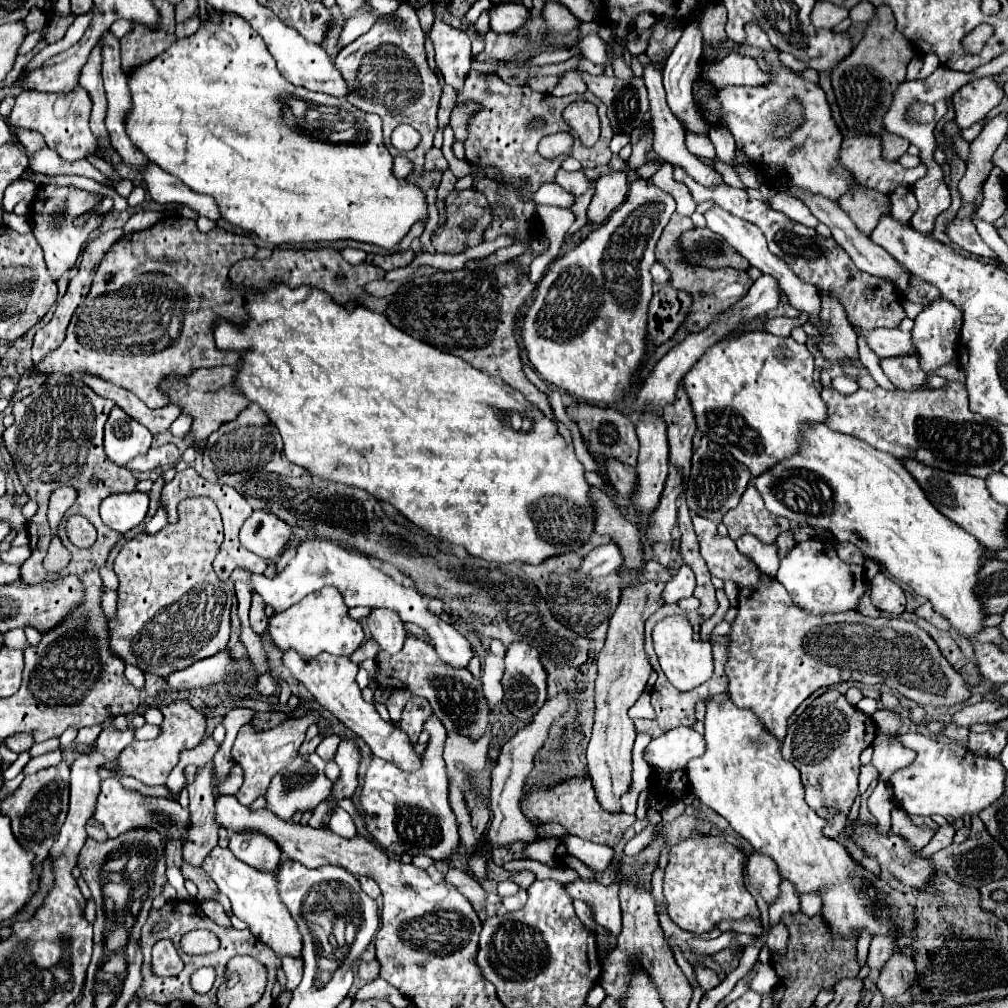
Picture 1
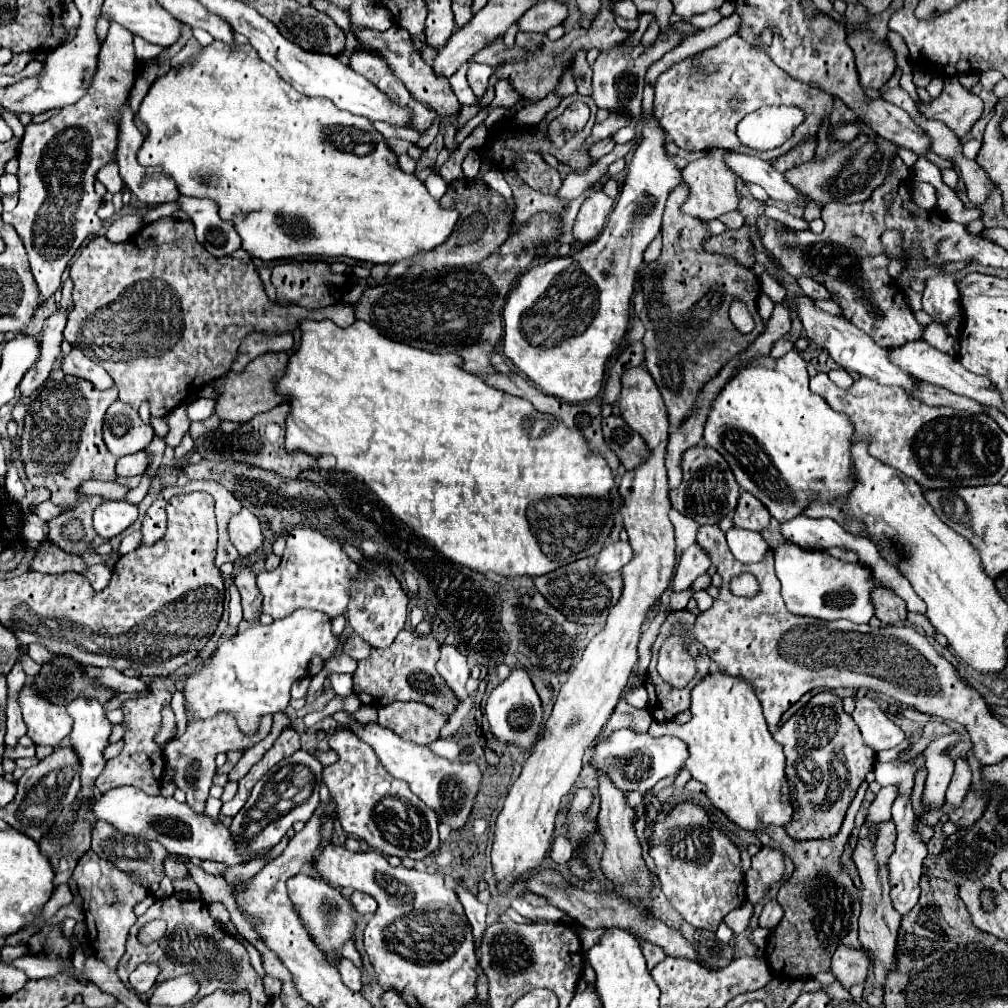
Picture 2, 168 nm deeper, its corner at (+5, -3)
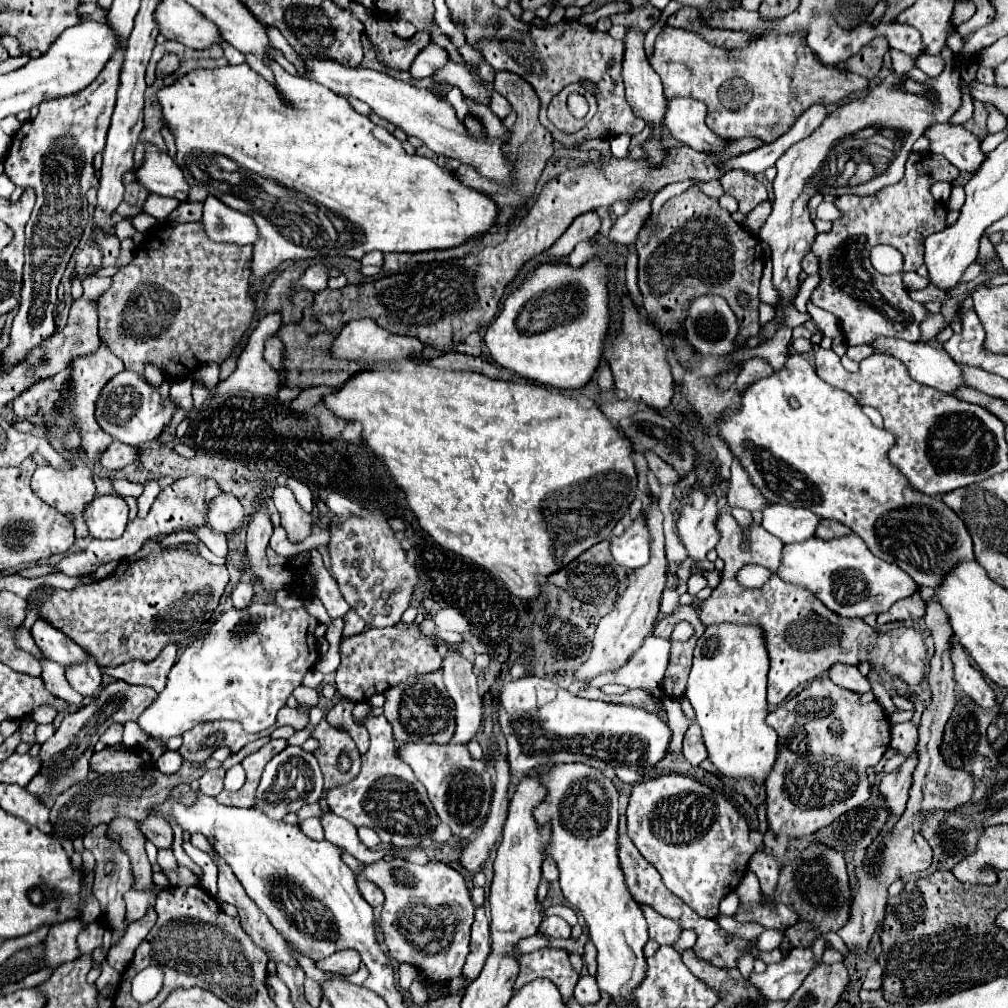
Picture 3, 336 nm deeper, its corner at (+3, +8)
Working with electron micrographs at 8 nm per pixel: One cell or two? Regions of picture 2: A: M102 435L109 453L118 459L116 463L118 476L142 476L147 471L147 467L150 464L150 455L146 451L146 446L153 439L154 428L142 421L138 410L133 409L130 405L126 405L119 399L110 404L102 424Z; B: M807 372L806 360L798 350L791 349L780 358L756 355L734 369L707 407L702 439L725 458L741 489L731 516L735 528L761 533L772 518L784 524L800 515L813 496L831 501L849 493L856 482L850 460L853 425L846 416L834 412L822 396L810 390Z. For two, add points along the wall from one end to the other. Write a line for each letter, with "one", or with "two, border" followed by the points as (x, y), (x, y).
A: two, border (145, 450), (139, 450), (135, 453), (121, 456), (118, 459)
B: two, border (741, 490), (752, 493), (767, 508), (772, 517)

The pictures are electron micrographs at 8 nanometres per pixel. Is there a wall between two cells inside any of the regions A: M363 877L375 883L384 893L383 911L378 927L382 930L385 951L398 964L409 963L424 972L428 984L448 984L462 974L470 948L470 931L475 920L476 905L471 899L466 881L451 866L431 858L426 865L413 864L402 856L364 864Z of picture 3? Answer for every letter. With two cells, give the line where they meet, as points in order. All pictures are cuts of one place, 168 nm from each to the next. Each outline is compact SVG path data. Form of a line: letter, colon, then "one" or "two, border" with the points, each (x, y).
A: one

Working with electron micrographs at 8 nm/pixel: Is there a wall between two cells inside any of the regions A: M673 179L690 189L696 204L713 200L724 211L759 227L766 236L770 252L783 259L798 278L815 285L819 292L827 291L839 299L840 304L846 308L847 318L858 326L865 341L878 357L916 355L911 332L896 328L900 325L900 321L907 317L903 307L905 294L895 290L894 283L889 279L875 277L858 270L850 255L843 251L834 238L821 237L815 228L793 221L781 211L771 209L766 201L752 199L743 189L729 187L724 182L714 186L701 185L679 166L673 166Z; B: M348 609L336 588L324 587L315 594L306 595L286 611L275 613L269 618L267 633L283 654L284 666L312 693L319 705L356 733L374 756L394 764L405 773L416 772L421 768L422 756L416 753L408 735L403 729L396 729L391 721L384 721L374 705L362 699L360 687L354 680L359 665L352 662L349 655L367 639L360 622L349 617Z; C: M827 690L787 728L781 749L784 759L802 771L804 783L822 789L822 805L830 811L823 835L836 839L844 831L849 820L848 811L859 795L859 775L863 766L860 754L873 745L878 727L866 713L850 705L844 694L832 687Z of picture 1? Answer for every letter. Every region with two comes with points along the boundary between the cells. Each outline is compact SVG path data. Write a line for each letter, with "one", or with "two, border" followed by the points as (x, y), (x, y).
A: two, border (895, 328), (881, 327), (865, 330), (862, 333)
B: two, border (282, 653), (288, 649), (293, 649), (303, 657), (315, 657), (325, 652), (348, 656)
C: one

